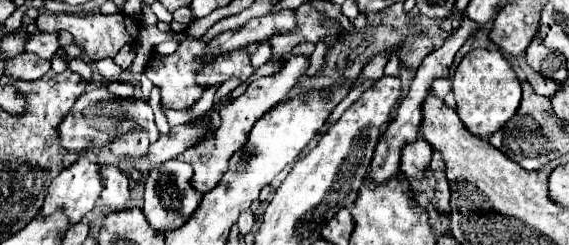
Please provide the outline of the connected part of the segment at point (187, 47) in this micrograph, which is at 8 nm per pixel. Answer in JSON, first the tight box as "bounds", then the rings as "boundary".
{"bounds":[145,40,223,110],"boundary":[[[199,40],[199,42],[183,42],[177,52],[169,54],[169,56],[157,56],[157,62],[149,62],[147,68],[145,68],[145,74],[147,78],[157,84],[161,88],[161,104],[163,108],[175,108],[175,110],[183,110],[183,108],[189,108],[193,106],[201,94],[207,90],[205,86],[199,86],[197,84],[197,74],[201,70],[203,64],[209,64],[213,62],[215,58],[223,56],[223,54],[213,54],[213,56],[199,56],[203,50],[209,48],[209,42],[205,40]]]}

